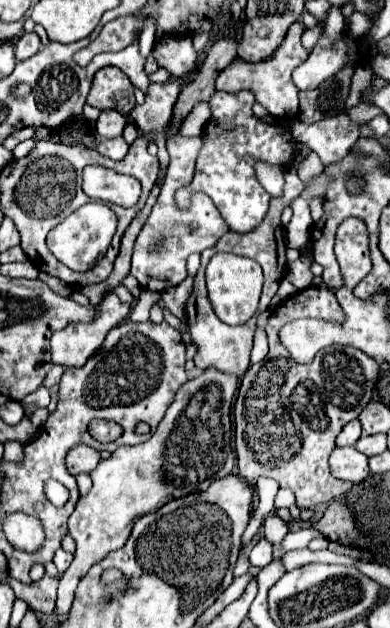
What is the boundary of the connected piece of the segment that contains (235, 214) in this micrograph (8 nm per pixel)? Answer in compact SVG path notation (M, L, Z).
M248 90L234 94L216 92L208 104L212 116L202 130L204 146L198 154L192 188L214 200L232 232L250 232L266 216L270 204L270 194L258 182L254 164L268 162L270 166L280 166L284 170L292 168L292 158L296 158L298 152L296 140L290 128L270 124L254 116L252 106L256 104L256 98Z

